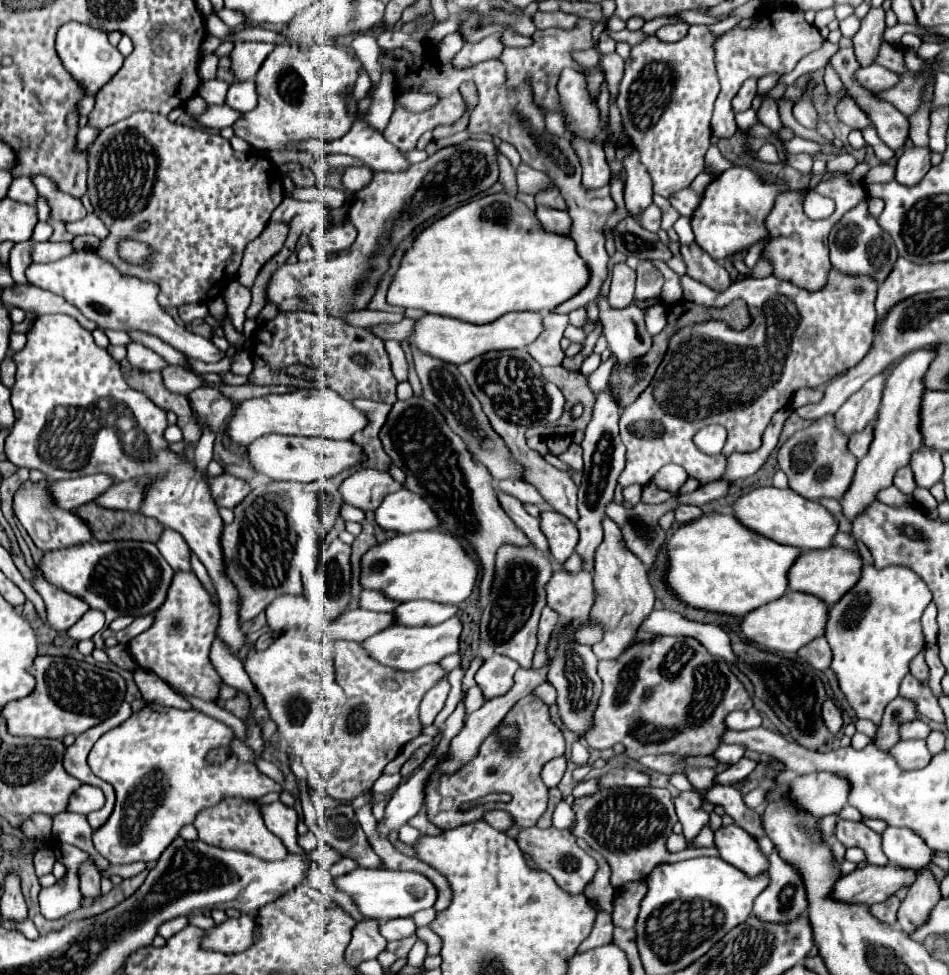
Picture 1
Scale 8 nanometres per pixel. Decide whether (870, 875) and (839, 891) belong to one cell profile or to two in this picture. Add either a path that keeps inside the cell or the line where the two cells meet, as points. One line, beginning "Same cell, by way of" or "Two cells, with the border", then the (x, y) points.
Same cell, by way of (855, 876)

